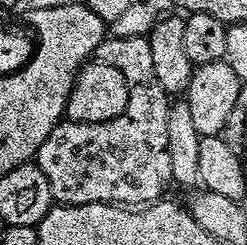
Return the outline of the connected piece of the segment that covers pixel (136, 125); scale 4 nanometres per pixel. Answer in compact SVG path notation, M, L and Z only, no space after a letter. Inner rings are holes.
M147 35L115 36L101 39L94 53L95 59L117 67L131 85L129 102L123 116L109 121L86 122L61 119L60 123L46 134L46 142L38 146L34 162L46 174L50 182L50 194L56 204L123 204L125 206L147 206L163 197L168 184L173 183L170 170L170 149L166 135L166 118L170 103L169 93L158 86L154 78L154 62L150 58L150 42Z

